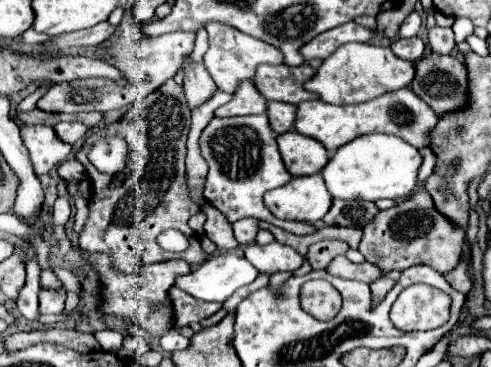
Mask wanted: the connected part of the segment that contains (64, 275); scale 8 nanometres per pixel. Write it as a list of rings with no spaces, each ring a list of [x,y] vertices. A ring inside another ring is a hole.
[[[58,267],[58,269],[54,269],[54,273],[56,273],[56,277],[64,283],[66,291],[76,291],[76,293],[80,293],[80,283],[78,283],[78,279],[76,279],[76,275],[74,275],[72,271]]]

